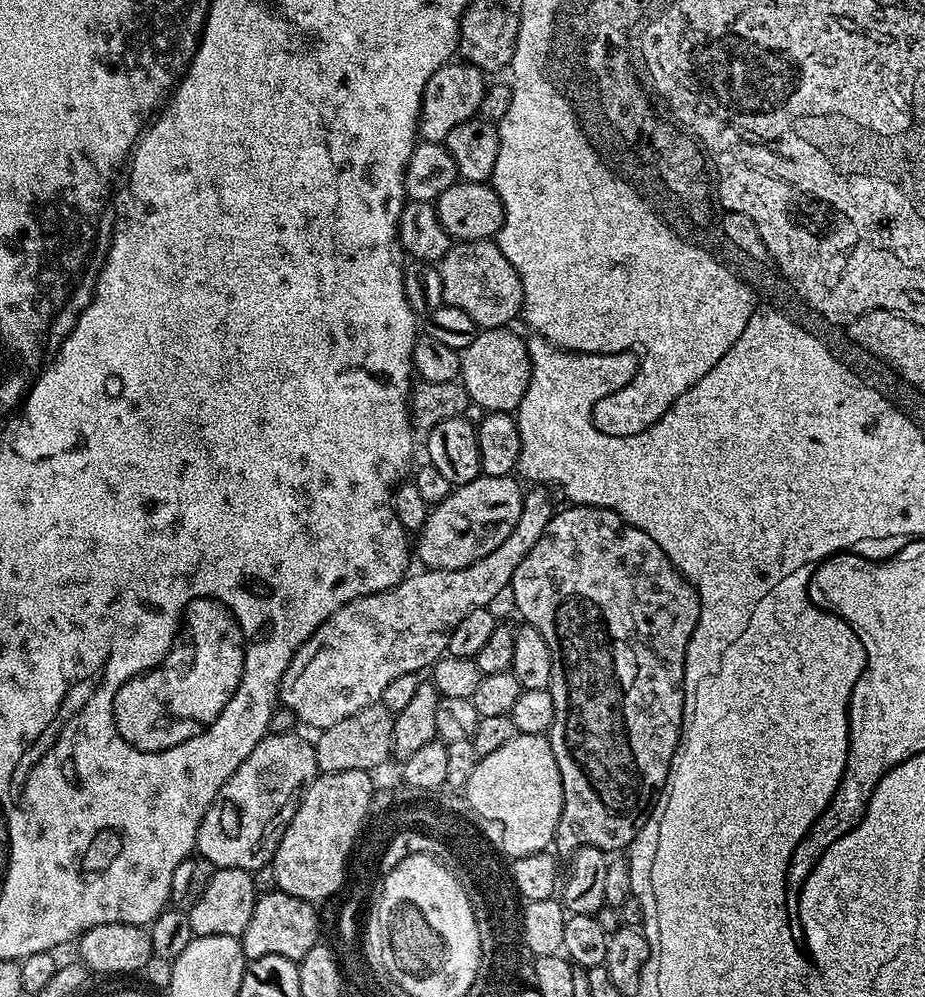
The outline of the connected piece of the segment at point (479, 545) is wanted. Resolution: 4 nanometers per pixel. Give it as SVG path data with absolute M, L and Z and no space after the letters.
M479 475L476 480L460 487L453 487L440 504L444 508L464 508L464 532L460 532L460 560L444 560L444 568L465 568L478 558L486 558L516 528L518 514L522 514L521 481L515 475L492 477Z

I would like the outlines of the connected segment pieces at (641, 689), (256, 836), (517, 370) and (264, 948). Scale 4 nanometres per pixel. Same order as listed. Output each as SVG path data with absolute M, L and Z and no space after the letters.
M572 504L555 513L552 520L546 526L544 536L538 538L538 542L534 542L534 550L530 550L530 554L526 554L526 558L522 558L522 563L518 566L518 570L514 570L514 578L510 585L510 593L512 592L512 600L516 603L516 608L525 617L527 623L533 624L542 634L542 638L546 638L546 646L550 646L550 654L552 655L552 683L550 691L554 698L554 722L550 731L547 733L548 741L552 744L554 750L554 758L558 762L558 774L562 774L562 794L564 795L564 805L562 806L562 814L560 821L556 827L556 838L554 848L557 853L568 852L575 853L578 848L605 848L607 844L612 844L617 850L624 850L635 840L636 835L640 833L640 827L644 825L646 813L649 811L650 805L653 803L654 797L663 789L668 771L670 770L670 762L676 753L676 747L680 745L680 731L684 725L684 663L686 662L686 650L690 638L694 634L694 630L698 626L698 618L700 617L700 596L696 593L696 589L692 587L692 581L687 580L680 571L672 564L672 560L662 550L662 546L658 546L658 542L654 542L654 538L650 538L650 534L643 532L641 528L635 528L633 524L627 524L624 519L612 508L597 508L593 504Z
M289 730L264 735L258 746L254 746L254 750L250 750L248 757L238 766L236 773L220 787L216 801L206 810L196 835L195 851L209 864L216 868L257 870L256 868L262 867L263 864L265 867L271 861L276 843L291 822L302 793L318 775L315 747L294 733L295 731Z
M511 327L483 329L466 349L461 353L461 381L468 392L469 399L482 407L486 412L513 413L520 407L521 400L529 388L529 380L532 377L532 361L528 352L525 337L512 331Z
M271 890L257 895L254 914L242 937L244 951L249 957L285 956L287 960L301 961L318 942L320 924L311 903L288 892Z

